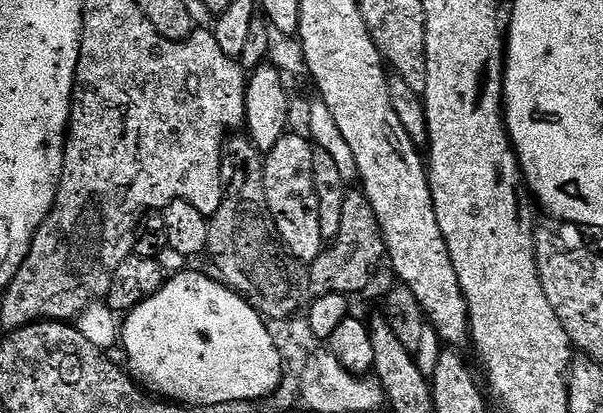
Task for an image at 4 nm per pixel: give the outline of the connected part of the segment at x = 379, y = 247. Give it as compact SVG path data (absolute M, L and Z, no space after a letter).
M354 189L347 190L340 220L340 233L325 248L322 256L315 263L309 264L308 267L308 271L311 271L310 287L314 290L313 294L320 296L331 293L350 293L350 290L354 286L357 288L360 283L360 279L358 281L358 259L385 260L386 258L386 243L382 239L382 230L376 221L376 209L372 209L372 201L368 201L366 192L361 189L355 189L355 191Z

